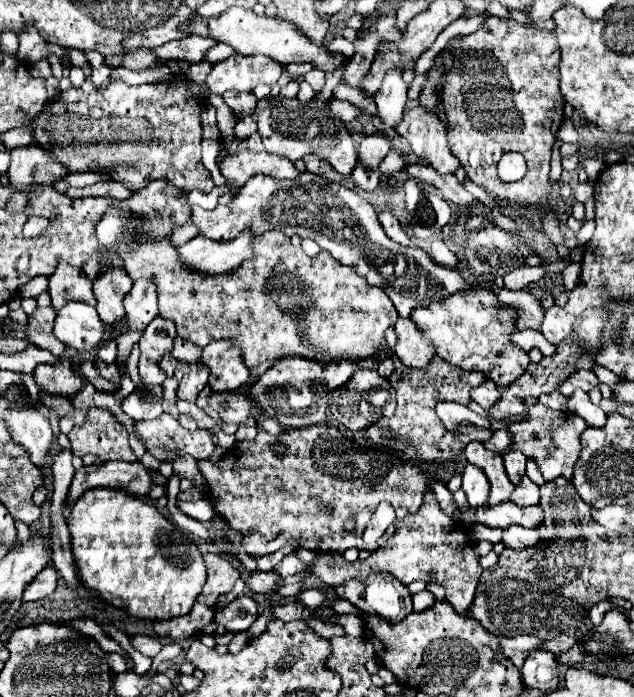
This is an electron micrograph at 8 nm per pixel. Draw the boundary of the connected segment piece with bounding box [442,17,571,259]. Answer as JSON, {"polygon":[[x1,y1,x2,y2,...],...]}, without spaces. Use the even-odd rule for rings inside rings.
{"polygon":[[488,17,480,29,466,39,462,39,462,53,456,55,450,75,442,81,442,103,450,119,448,125,448,143,450,151,462,163,466,175,480,187,484,187,492,197,506,199,514,205,532,205,540,213,542,231,556,243,558,254,564,259,570,258,571,250,563,245,565,240,560,229,560,211,550,205,550,153,556,133,564,119,564,99,560,93,560,75,558,75,558,41,550,31,536,27,524,27,514,19,504,21,498,17],[508,151,518,151,526,157,528,173,516,183,500,181,496,165,500,157]]}

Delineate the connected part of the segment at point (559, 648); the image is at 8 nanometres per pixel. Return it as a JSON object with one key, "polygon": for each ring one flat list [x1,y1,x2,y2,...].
{"polygon":[[558,635,556,639,546,641,546,643,544,643,544,649,546,649,546,651,552,651,552,653,556,653,556,655,560,655,560,653,568,651,574,643,576,643,576,641,574,641,572,637,568,637,568,635]]}

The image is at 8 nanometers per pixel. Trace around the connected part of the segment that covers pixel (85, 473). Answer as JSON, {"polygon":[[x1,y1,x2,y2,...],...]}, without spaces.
{"polygon":[[108,461,102,463,100,467,82,467,76,471,72,485,70,485,70,495,68,501,74,505,74,501,88,489,94,487,112,487,112,489,122,489,132,495,148,495,150,485,154,485,152,477,148,475,148,469,140,463,126,463,126,461]]}

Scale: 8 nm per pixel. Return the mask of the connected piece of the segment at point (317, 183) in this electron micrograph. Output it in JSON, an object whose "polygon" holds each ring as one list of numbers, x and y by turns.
{"polygon":[[304,171,298,179,290,179,290,181,288,179,272,179,268,175,256,175,242,187,242,191,230,201,230,205,218,205,212,211,206,211,202,207,192,207,192,223,196,223,196,227,200,229,200,233,204,237,214,239,214,241,232,241,246,227,254,229,256,235,262,235,266,231,280,231,288,237,298,235,298,237,308,237,308,239,322,239,322,249,330,251,344,265,354,267,356,273,366,277,370,285,386,287,386,291,388,291,386,295,392,299,400,317,410,317,410,311,414,307,426,307,426,303,446,299,448,295,470,287,456,269,438,265,436,261,430,259,430,255,426,251,414,249,414,247,402,247,402,245,394,243,384,233,374,207,362,195,358,195,356,191,352,191,340,183,332,183,324,177,308,173,308,171]]}

